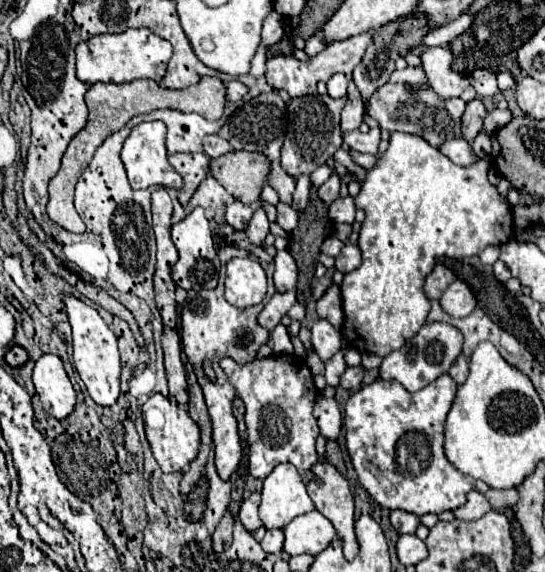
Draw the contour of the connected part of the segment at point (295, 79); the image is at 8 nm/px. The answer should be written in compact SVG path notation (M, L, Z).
M364 32L356 38L348 38L348 42L332 42L332 46L326 46L318 56L310 58L308 62L300 62L294 56L274 56L266 62L268 70L266 70L266 80L274 90L286 90L292 98L296 96L308 96L308 94L316 94L316 84L318 80L328 80L332 74L336 72L350 72L354 70L354 66L362 60L368 44L372 42L372 38L376 36L374 32Z

